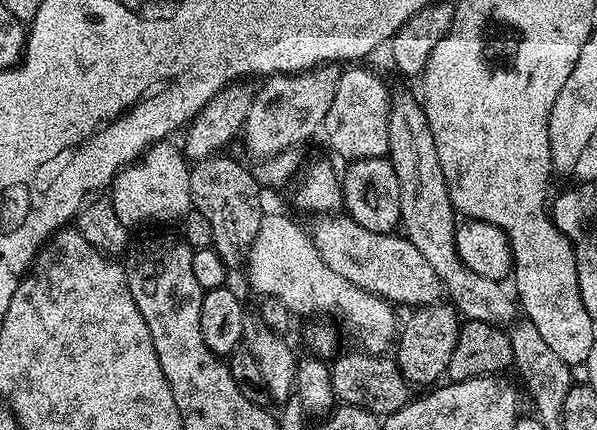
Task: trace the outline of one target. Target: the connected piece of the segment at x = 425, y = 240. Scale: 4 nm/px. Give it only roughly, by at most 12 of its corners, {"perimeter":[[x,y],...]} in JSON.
{"perimeter":[[391,99],[400,226],[465,319],[518,318],[456,256],[458,215],[423,105]]}

